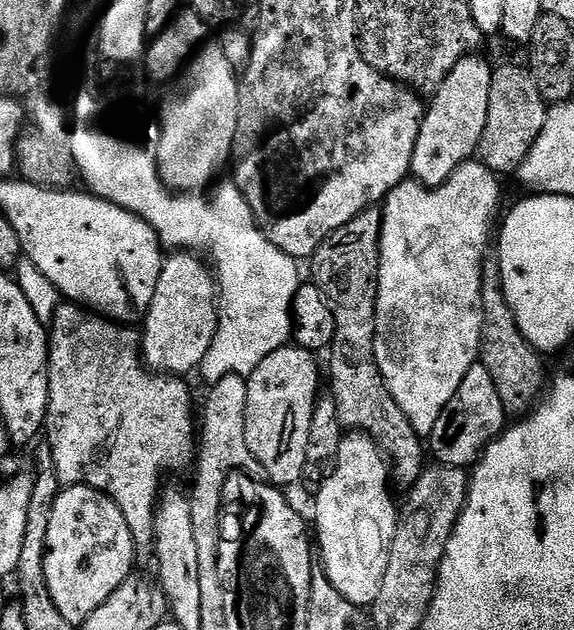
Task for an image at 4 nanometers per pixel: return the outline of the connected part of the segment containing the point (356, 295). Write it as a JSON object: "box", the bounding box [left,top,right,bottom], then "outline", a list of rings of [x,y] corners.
{"box":[310,209,426,489],"outline":[[[373,209],[364,211],[358,217],[354,217],[354,221],[342,225],[342,229],[335,231],[312,256],[310,266],[312,266],[313,276],[311,275],[311,278],[327,297],[336,322],[336,340],[333,341],[330,348],[330,356],[332,355],[332,391],[330,391],[330,395],[336,400],[340,426],[349,432],[366,435],[369,439],[373,439],[384,452],[395,482],[397,484],[400,482],[404,489],[411,489],[426,466],[426,460],[424,460],[426,447],[425,444],[424,447],[420,444],[423,443],[421,435],[414,433],[414,425],[410,425],[410,421],[406,421],[406,413],[402,413],[402,409],[398,409],[394,397],[388,392],[388,386],[384,383],[384,378],[374,357],[376,302],[378,301],[378,281],[380,280],[380,234],[383,220],[383,210]]]}

